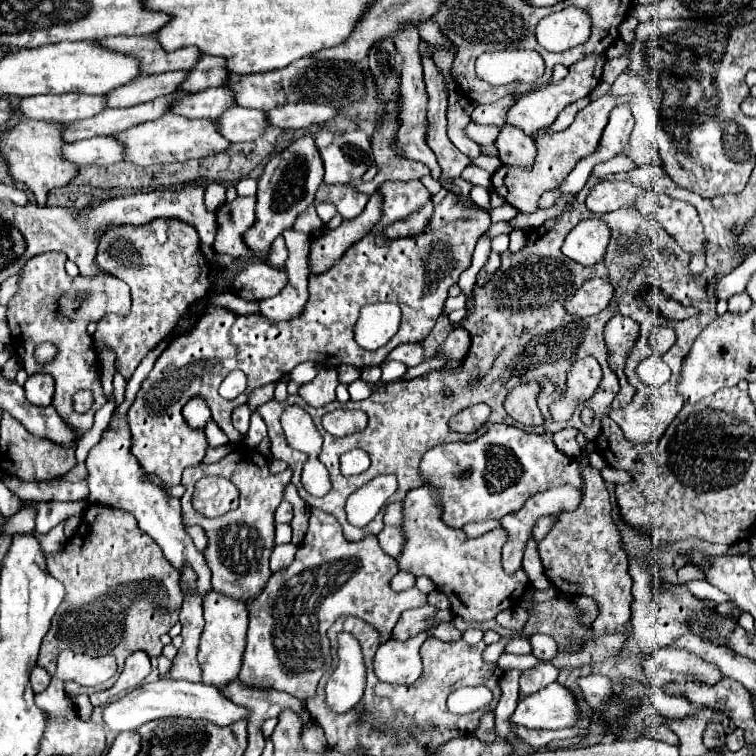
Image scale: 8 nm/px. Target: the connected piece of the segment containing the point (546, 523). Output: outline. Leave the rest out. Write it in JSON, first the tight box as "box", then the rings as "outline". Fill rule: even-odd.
{"box":[532,515,555,543],"outline":[[[553,515],[539,518],[532,530],[532,535],[535,540],[539,543],[549,533],[555,523],[555,516]]]}

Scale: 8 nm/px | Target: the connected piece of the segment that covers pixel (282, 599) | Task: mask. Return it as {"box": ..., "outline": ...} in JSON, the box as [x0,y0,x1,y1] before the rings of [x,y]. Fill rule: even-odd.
{"box":[239,508,427,700],"outline":[[[313,508],[307,534],[297,548],[293,564],[275,572],[259,598],[247,602],[249,630],[243,668],[239,680],[243,686],[275,686],[299,700],[313,698],[323,666],[331,666],[327,628],[339,616],[357,616],[373,624],[383,636],[389,636],[403,610],[427,604],[421,590],[395,592],[389,582],[397,574],[397,562],[387,556],[377,536],[361,542],[345,540],[341,524],[331,514]]]}

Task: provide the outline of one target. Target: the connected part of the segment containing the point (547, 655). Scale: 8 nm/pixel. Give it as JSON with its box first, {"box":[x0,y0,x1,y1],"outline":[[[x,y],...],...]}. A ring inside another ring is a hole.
{"box":[527,634,557,662],"outline":[[[533,634],[527,638],[531,642],[531,654],[539,660],[539,662],[551,662],[557,654],[557,642],[551,636],[545,634]]]}

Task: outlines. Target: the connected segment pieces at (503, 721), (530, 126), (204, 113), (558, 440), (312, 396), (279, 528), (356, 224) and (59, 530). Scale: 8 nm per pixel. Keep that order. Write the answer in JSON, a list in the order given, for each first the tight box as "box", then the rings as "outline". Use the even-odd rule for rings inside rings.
[{"box":[495,670,519,738],"outline":[[[505,670],[501,676],[501,700],[495,708],[495,730],[499,738],[505,738],[513,728],[509,718],[519,702],[519,670]]]},{"box":[507,54,603,136],"outline":[[[587,54],[585,58],[581,58],[581,62],[575,62],[573,66],[569,66],[569,74],[559,80],[559,82],[549,82],[547,86],[539,88],[539,90],[533,90],[529,94],[523,94],[515,100],[515,104],[509,108],[509,114],[507,114],[507,124],[513,124],[517,128],[521,128],[525,134],[533,136],[535,132],[551,126],[559,112],[579,100],[579,98],[585,98],[591,94],[591,90],[601,82],[601,74],[603,74],[603,54]]]},{"box":[169,88,235,120],"outline":[[[209,88],[195,94],[185,94],[185,98],[177,98],[177,102],[169,108],[173,114],[185,118],[207,118],[215,120],[227,108],[235,106],[233,92],[229,88]]]},{"box":[553,428,581,457],"outline":[[[565,428],[555,433],[553,440],[557,448],[564,454],[571,457],[581,456],[581,446],[579,446],[577,440],[575,440],[577,434],[579,434],[577,428]]]},{"box":[299,368,339,408],"outline":[[[321,368],[317,378],[313,382],[303,384],[299,390],[299,395],[315,408],[323,407],[335,400],[335,388],[339,384],[337,370],[335,368]]]},{"box":[275,524,291,544],"outline":[[[277,524],[275,526],[275,542],[277,544],[291,542],[291,526],[289,524]]]},{"box":[309,192,383,274],"outline":[[[375,192],[369,198],[361,216],[353,220],[343,220],[339,228],[311,242],[309,274],[323,274],[325,270],[329,270],[351,244],[359,242],[363,236],[367,236],[373,230],[373,226],[379,222],[381,216],[383,216],[383,196]]]},{"box":[35,520,67,554],"outline":[[[65,520],[47,534],[40,534],[35,531],[35,536],[45,553],[54,554],[63,548],[63,544],[65,544],[67,541],[67,538],[64,534],[64,525]]]}]

